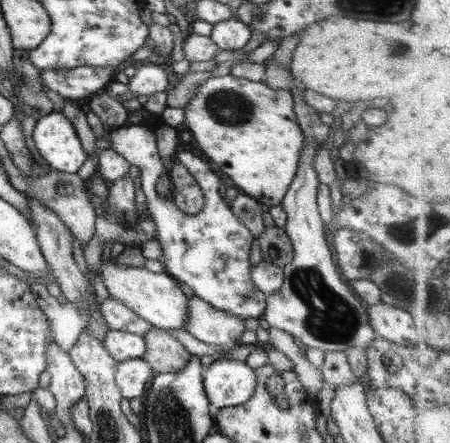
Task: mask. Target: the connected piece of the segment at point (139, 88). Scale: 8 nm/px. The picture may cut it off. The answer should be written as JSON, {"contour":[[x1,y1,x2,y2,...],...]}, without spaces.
{"contour":[[166,63,139,64,136,66,136,74,129,80,129,90,138,95,152,95,156,92,165,92,170,82,168,81,168,69]]}

